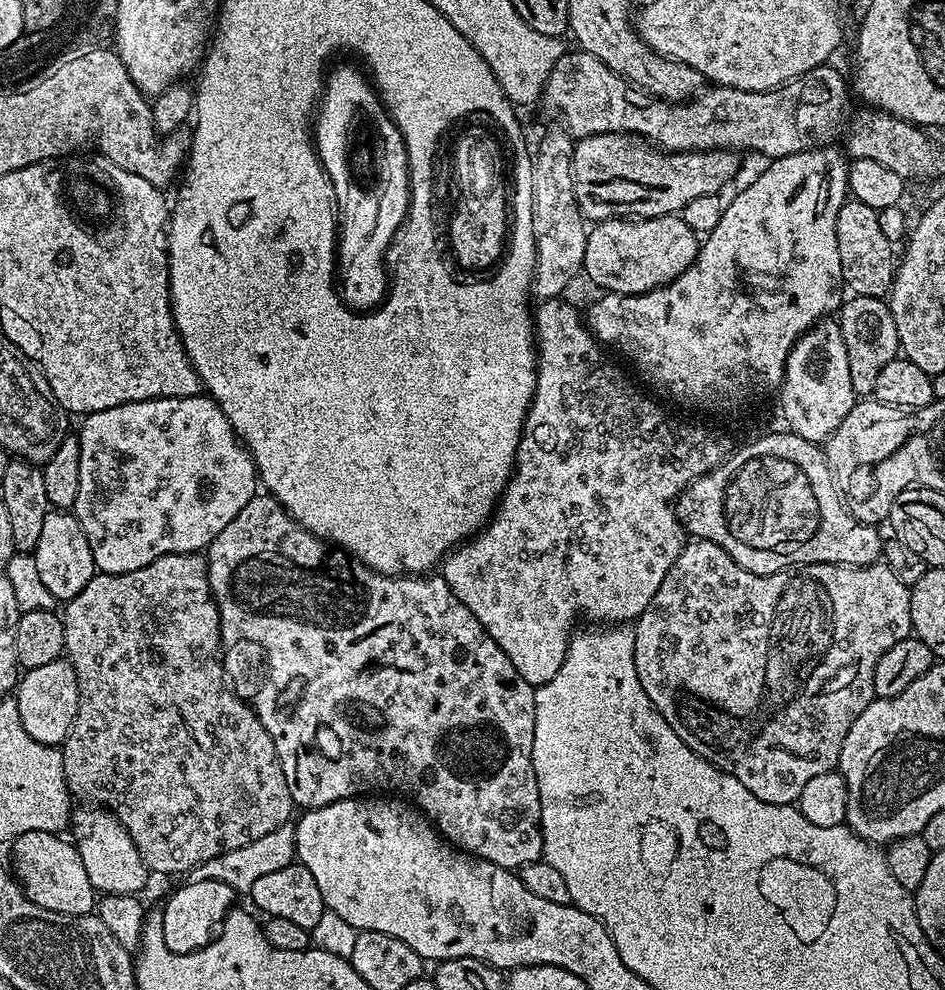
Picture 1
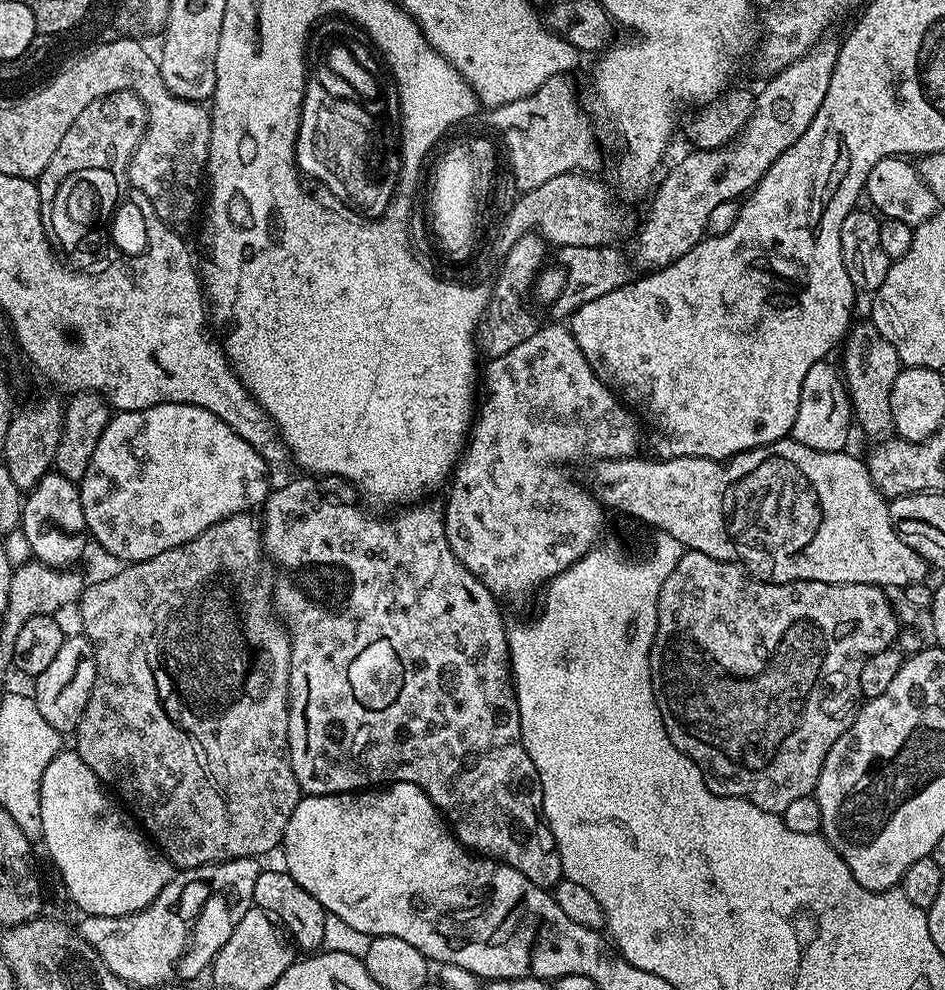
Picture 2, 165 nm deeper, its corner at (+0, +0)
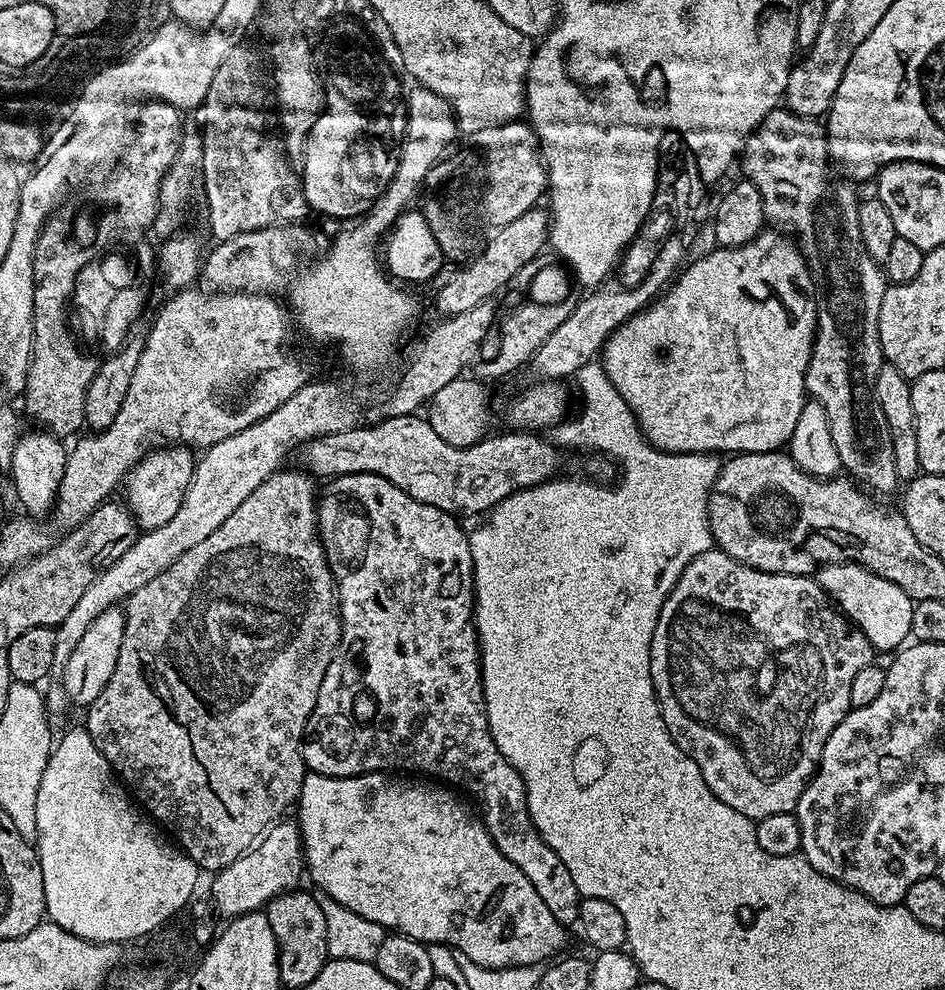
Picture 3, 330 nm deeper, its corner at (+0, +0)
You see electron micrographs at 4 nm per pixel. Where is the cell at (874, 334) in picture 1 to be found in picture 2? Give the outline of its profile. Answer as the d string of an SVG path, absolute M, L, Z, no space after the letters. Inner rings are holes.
M856 322L843 341L843 352L842 375L848 389L848 399L852 402L855 423L860 423L861 430L873 436L873 441L889 439L896 431L894 414L890 414L890 390L894 390L894 378L898 378L902 367L894 346L878 334L871 322Z

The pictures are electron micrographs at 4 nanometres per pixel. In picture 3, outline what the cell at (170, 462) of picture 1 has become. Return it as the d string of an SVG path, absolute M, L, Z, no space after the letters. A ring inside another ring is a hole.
M184 446L154 448L145 452L144 457L128 472L122 485L122 493L124 492L125 496L123 499L141 529L166 526L166 522L174 518L178 506L182 506L182 498L186 494L186 486L190 486L194 467L194 456L191 454L193 455Z

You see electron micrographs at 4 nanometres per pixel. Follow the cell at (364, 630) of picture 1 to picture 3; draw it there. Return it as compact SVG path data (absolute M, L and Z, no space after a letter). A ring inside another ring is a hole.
M369 472L329 479L319 493L316 516L322 516L321 500L330 498L330 490L356 490L360 484L358 478L370 478L370 494L374 486L376 494L380 494L372 498L372 502L378 502L384 514L376 530L384 532L386 540L374 544L376 554L374 550L370 552L370 560L366 560L356 576L336 585L340 610L338 658L332 659L322 678L318 702L304 731L304 767L318 776L365 776L368 772L423 774L455 786L461 793L469 792L480 803L479 815L498 850L530 878L534 890L538 890L538 898L550 906L550 914L554 914L560 924L575 925L580 919L582 897L578 886L574 886L574 877L566 870L566 862L562 862L538 834L528 813L528 791L522 778L518 770L508 764L490 734L484 679L480 673L476 583L472 577L469 533L460 529L461 521L457 517L438 510L438 506L426 506L426 502L410 498L410 494L398 490L398 486L386 478Z

